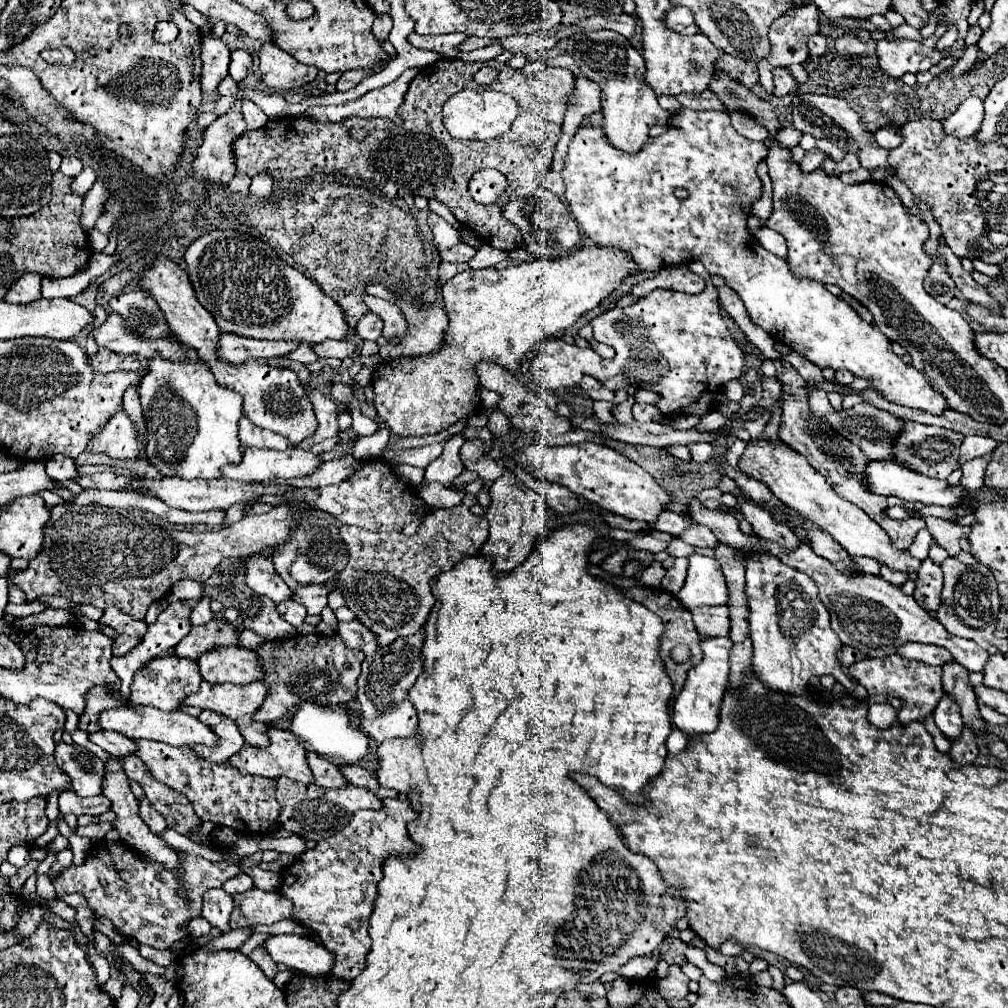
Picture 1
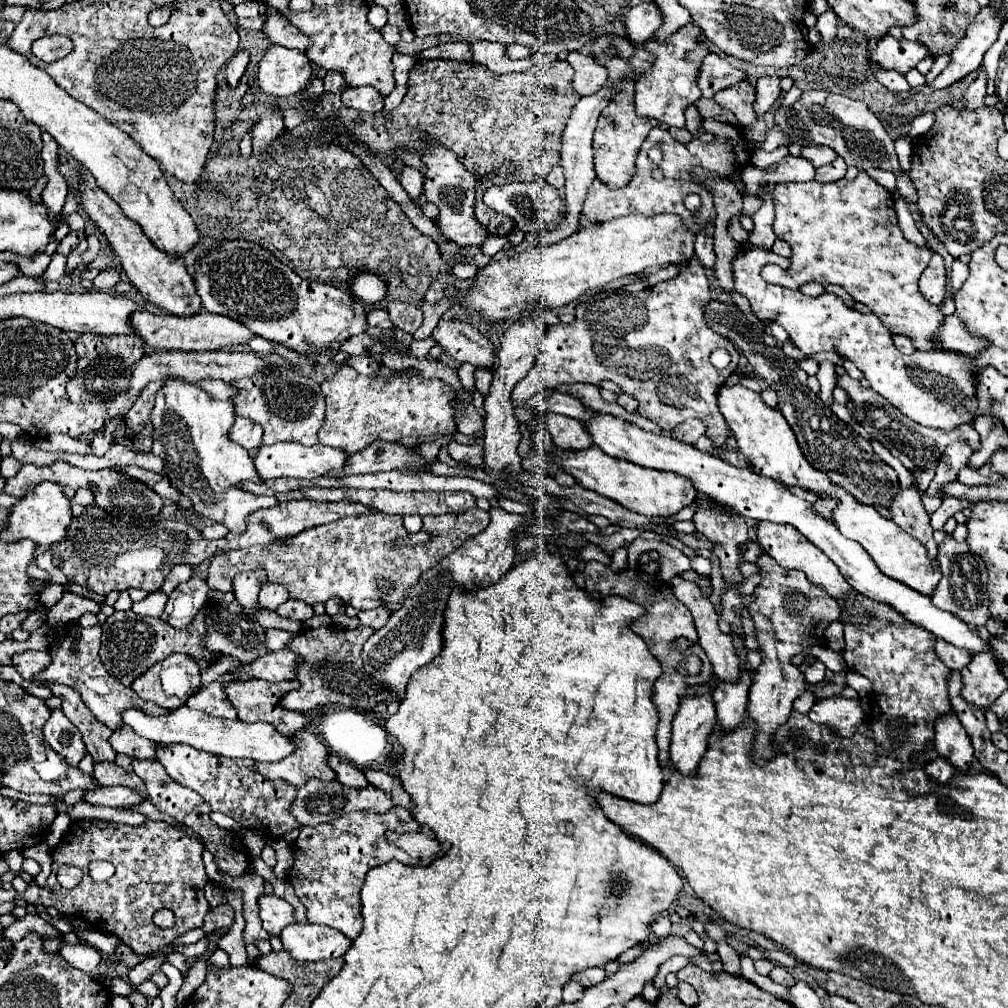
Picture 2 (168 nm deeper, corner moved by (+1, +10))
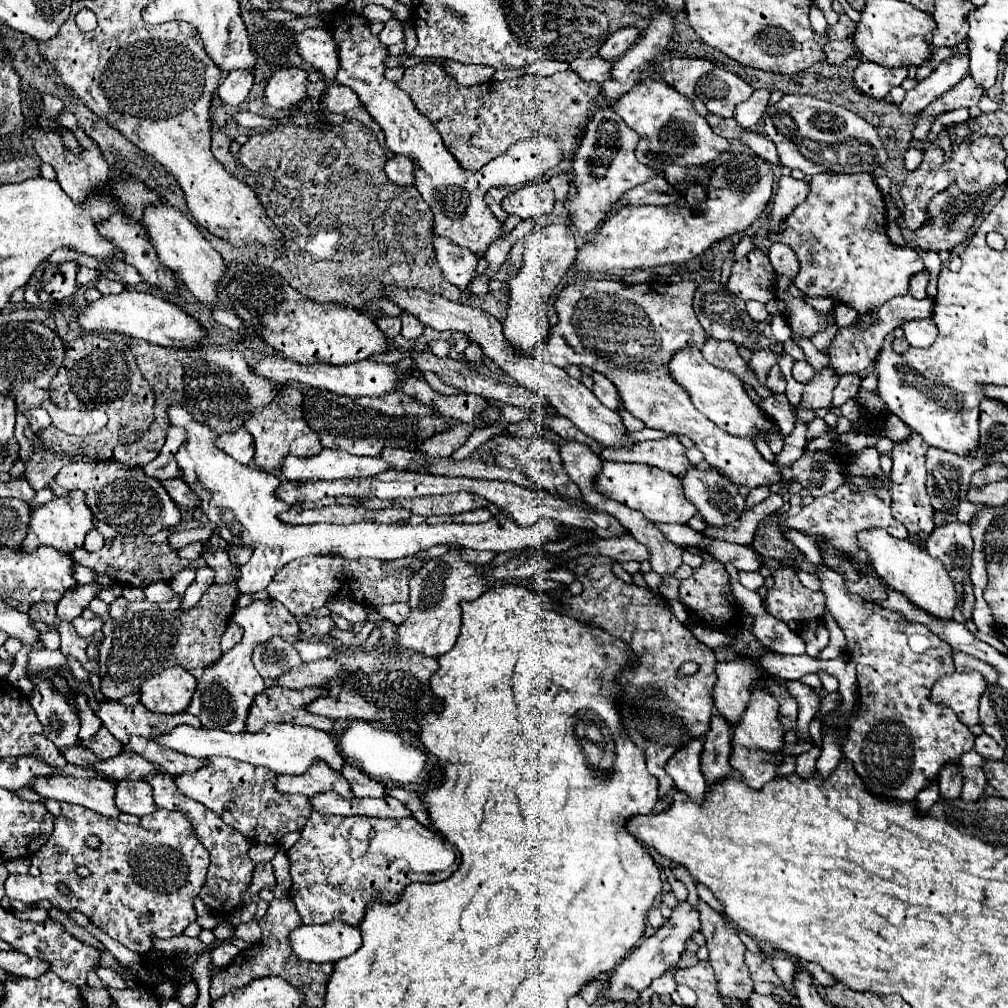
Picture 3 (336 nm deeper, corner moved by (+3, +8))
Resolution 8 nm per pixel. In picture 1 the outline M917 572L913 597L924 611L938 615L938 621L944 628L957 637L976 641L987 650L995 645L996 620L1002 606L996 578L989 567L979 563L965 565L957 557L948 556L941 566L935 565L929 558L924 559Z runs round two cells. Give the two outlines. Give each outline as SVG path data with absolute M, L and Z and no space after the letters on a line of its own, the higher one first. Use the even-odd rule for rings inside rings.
M948 556L946 560L941 564L943 572L943 588L941 592L941 604L936 615L938 615L938 621L944 625L944 628L953 633L957 637L963 637L963 639L970 639L980 644L980 647L989 649L995 645L997 637L994 636L996 631L996 620L998 620L998 614L1002 610L1000 592L997 589L996 578L989 567L982 566L982 564L965 565L960 562L957 557Z
M929 558L922 561L915 579L916 590L913 593L914 600L924 611L935 615L940 608L941 592L943 588L943 572L941 566L935 565Z

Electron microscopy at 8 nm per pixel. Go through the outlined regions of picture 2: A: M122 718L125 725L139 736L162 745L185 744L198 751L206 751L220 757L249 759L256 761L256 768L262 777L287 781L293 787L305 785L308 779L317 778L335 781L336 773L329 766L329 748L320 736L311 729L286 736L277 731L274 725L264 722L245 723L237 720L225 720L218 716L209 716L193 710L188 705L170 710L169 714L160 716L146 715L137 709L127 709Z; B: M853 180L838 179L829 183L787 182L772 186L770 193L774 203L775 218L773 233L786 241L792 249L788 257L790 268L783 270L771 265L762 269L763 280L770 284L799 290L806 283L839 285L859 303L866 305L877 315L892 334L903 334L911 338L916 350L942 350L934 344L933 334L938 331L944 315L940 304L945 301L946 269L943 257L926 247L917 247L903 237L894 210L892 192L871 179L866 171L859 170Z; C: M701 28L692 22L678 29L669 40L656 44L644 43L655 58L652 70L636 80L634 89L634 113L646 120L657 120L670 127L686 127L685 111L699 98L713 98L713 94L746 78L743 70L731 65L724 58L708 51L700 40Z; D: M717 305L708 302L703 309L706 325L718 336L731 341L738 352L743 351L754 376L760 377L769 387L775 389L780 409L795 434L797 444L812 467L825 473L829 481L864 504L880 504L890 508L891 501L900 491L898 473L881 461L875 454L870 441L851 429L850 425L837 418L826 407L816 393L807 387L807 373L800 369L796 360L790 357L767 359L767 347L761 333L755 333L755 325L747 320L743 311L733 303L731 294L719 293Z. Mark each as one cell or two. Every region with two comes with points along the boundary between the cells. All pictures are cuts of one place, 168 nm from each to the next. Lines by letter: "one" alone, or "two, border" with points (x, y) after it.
A: two, border (291, 737), (298, 744), (298, 747), (292, 753), (277, 761), (256, 762)
B: two, border (933, 252), (929, 262), (919, 275), (917, 288), (926, 300), (938, 305)
C: two, border (709, 52), (700, 59), (700, 64), (697, 67), (696, 84), (702, 97)
D: one

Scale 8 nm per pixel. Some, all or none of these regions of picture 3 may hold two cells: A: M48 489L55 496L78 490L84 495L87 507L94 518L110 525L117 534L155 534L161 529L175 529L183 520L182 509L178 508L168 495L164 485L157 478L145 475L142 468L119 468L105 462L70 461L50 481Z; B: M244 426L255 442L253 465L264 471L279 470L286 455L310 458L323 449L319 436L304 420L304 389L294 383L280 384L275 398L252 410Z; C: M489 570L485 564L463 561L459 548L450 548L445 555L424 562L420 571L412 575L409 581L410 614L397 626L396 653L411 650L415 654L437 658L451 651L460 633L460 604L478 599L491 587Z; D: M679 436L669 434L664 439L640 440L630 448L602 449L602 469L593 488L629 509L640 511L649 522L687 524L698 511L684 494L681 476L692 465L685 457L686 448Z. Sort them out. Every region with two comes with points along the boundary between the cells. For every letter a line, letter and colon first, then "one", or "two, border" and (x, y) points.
A: one
B: one
C: one
D: two, border (602, 460), (643, 462), (662, 468), (680, 477)

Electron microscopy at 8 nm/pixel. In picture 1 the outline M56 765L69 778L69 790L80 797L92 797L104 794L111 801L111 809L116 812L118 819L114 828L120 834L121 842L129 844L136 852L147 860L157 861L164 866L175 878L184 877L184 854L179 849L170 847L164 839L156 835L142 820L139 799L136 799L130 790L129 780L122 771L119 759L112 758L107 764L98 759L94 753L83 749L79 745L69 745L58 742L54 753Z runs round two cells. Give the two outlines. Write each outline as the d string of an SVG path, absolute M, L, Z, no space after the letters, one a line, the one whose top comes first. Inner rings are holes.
M58 742L54 753L56 765L69 778L69 790L80 797L103 794L105 764L94 753L79 745Z
M112 758L105 764L105 784L103 786L103 794L111 801L111 809L116 812L118 819L114 828L120 834L121 842L129 844L136 852L143 855L147 860L157 861L159 866L164 866L167 871L175 878L184 877L184 854L179 849L170 847L164 839L156 835L150 827L142 820L139 799L136 799L130 790L129 780L124 771L122 771L119 759Z

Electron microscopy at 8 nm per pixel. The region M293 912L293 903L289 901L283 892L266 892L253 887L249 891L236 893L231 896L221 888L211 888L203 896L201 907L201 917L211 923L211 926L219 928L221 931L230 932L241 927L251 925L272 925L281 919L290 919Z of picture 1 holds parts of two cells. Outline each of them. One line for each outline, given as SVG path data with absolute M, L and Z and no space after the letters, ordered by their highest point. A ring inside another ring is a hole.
M255 887L233 894L233 903L229 920L232 930L259 924L272 925L281 919L290 919L293 912L293 903L283 892L266 892Z
M211 888L203 896L201 907L201 917L211 923L211 926L219 928L221 931L232 931L229 927L230 915L233 911L233 896L226 893L221 888Z

